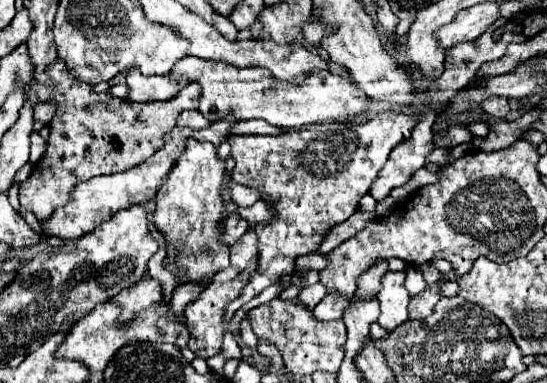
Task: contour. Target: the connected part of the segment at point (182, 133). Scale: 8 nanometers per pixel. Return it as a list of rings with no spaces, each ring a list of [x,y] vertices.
[[[227,117],[227,121],[213,121],[205,129],[173,127],[167,133],[167,137],[163,137],[163,147],[159,151],[155,151],[147,161],[139,163],[135,169],[115,173],[115,175],[101,175],[101,177],[93,177],[85,183],[79,183],[73,189],[73,201],[69,205],[57,209],[51,215],[51,219],[41,223],[45,235],[57,235],[63,241],[69,241],[69,239],[81,237],[83,233],[91,233],[91,229],[95,229],[95,225],[107,221],[107,217],[111,217],[111,213],[115,213],[119,209],[125,209],[125,207],[131,207],[131,205],[145,205],[147,201],[151,201],[155,197],[159,185],[167,179],[167,173],[171,171],[171,167],[175,165],[175,161],[183,153],[189,139],[209,141],[215,147],[219,147],[231,135],[231,127],[233,127],[235,121],[237,121],[235,117]]]

